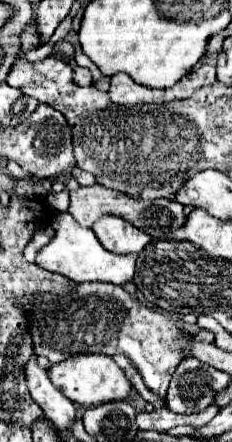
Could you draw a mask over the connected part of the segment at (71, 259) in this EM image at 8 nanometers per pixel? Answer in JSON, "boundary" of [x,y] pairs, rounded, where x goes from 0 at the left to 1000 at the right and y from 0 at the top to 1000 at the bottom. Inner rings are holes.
{"boundary":[[[246,482],[228,491],[228,514],[237,514],[237,536],[177,563],[159,577],[151,595],[177,600],[203,613],[263,618],[323,640],[366,640],[366,636],[444,636],[444,640],[487,640],[487,645],[530,645],[573,631],[582,622],[582,590],[591,572],[556,577],[496,577],[470,572],[409,536],[401,518],[349,514],[297,482]]]}

